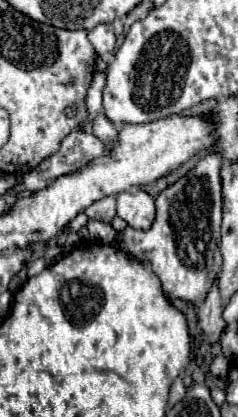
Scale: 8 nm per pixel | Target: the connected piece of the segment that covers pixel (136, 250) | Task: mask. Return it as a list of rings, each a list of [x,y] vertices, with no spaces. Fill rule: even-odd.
[[[208,151],[204,157],[198,157],[190,173],[156,197],[156,219],[150,229],[126,227],[122,231],[120,247],[136,259],[152,263],[152,269],[160,277],[164,293],[170,299],[180,297],[190,303],[198,303],[200,297],[208,293],[208,281],[212,281],[220,271],[216,261],[222,221],[220,167],[222,155],[216,151]]]

